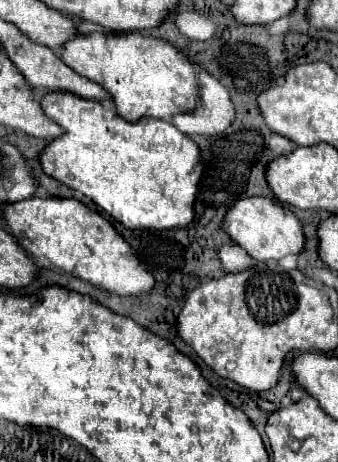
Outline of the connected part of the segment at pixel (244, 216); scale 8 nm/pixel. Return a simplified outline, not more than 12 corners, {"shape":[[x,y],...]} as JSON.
{"shape":[[240,199],[226,231],[258,263],[298,255],[306,237],[292,207]]}

